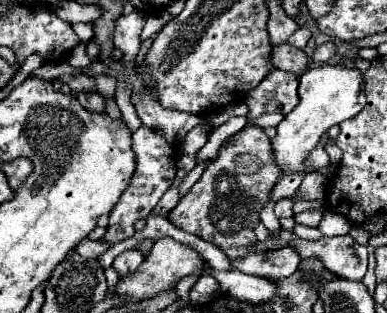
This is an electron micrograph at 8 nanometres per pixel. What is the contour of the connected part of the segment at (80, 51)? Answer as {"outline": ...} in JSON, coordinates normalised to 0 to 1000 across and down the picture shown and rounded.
{"outline":[[[207,141],[207,147],[196,147],[191,166],[181,173],[176,204],[191,211],[191,217],[227,217],[227,211],[233,211],[238,198],[248,198],[248,192],[258,192],[258,185],[233,185],[233,179],[222,173],[222,141]]]}

